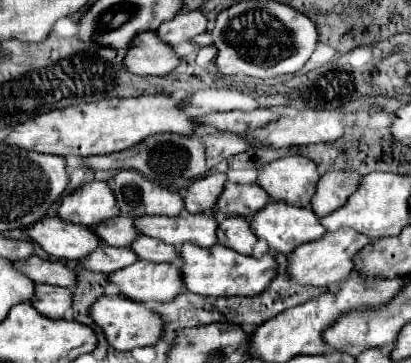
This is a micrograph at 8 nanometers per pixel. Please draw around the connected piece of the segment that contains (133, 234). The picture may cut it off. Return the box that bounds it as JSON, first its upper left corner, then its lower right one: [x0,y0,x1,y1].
[91,216,139,246]

